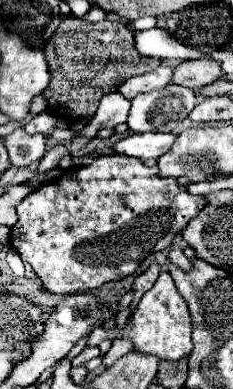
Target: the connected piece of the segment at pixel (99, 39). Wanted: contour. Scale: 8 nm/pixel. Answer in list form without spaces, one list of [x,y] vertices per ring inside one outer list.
[[[68,16],[52,34],[44,46],[44,56],[50,66],[50,84],[42,92],[48,100],[48,110],[60,118],[78,118],[90,120],[98,102],[108,92],[118,92],[120,84],[132,76],[152,72],[158,68],[158,58],[138,56],[134,48],[134,34],[122,22],[86,22],[82,18]]]

